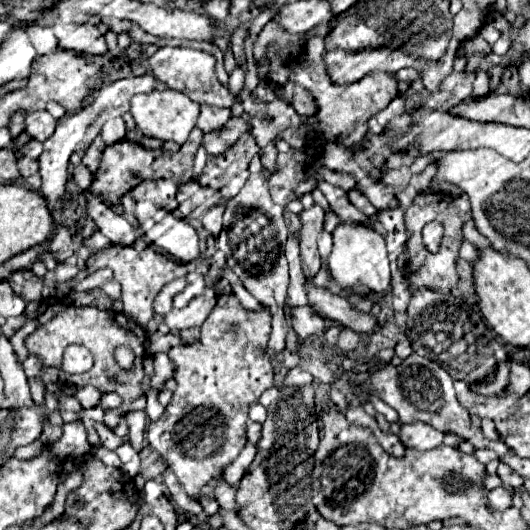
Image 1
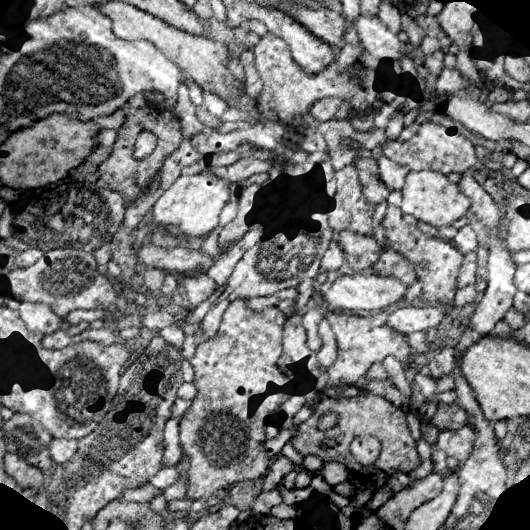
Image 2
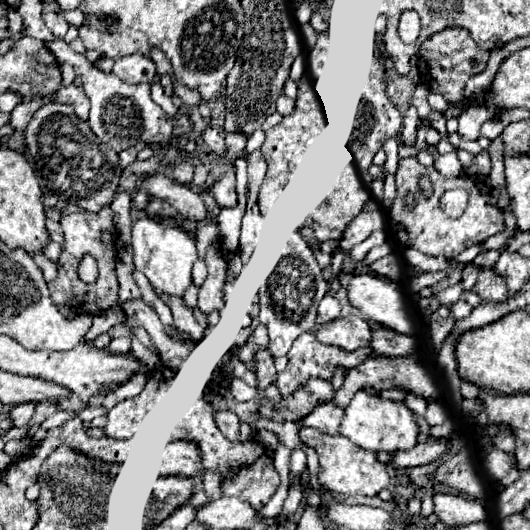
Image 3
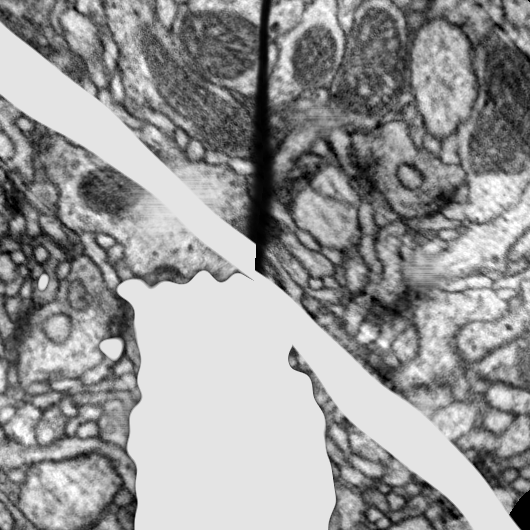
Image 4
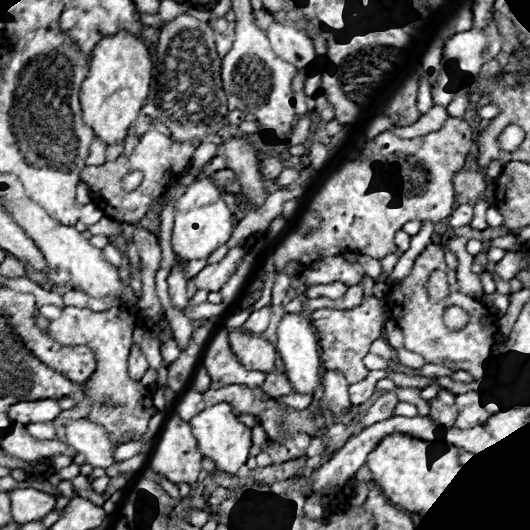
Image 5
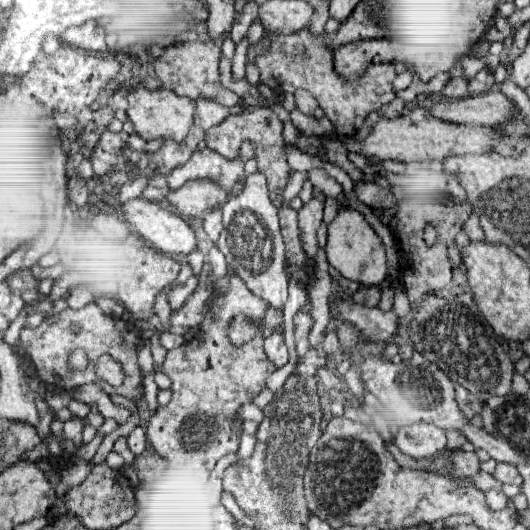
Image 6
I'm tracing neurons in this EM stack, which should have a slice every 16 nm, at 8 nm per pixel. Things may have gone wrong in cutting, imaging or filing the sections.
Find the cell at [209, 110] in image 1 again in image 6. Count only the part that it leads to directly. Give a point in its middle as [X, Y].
[207, 114]

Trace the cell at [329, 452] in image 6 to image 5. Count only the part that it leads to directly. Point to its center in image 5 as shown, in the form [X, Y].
[364, 82]

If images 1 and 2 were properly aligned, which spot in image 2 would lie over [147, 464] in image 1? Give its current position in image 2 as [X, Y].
[248, 495]

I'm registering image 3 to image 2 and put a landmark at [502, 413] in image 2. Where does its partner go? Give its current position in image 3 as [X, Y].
[528, 324]

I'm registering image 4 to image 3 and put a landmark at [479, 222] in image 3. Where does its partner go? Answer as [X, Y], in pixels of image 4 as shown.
[41, 361]

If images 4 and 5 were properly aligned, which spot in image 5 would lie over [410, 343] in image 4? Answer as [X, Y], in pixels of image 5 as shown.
[134, 364]

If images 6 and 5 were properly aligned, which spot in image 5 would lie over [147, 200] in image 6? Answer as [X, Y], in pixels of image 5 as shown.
[291, 383]

